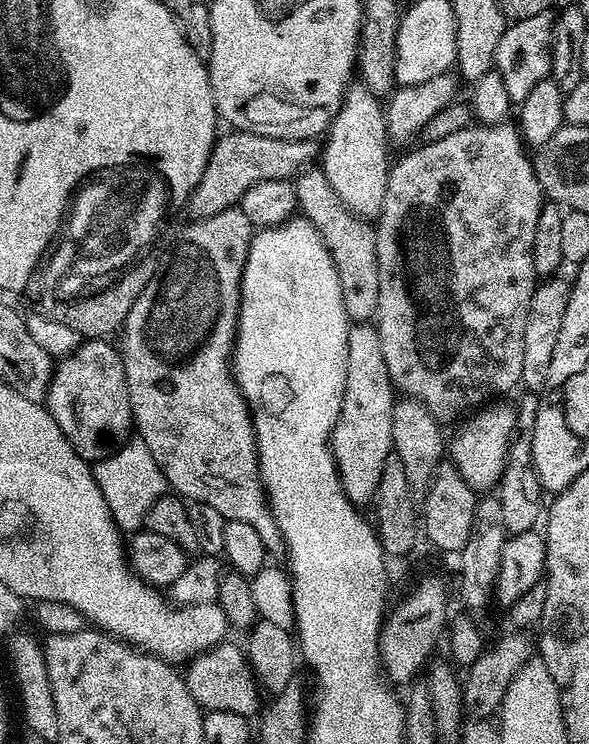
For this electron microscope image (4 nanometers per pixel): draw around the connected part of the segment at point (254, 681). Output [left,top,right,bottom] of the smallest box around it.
[186,643,262,717]

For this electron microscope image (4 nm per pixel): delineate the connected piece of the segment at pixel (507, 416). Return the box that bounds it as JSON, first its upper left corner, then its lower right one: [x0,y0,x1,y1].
[450,402,518,490]

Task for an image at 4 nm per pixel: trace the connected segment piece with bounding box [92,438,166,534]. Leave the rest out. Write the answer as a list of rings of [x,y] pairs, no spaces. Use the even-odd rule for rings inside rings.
[[[139,438],[129,440],[119,452],[110,454],[106,459],[95,461],[92,473],[112,511],[112,517],[128,534],[135,533],[143,525],[144,515],[166,490],[166,481],[158,462],[154,462],[154,454],[146,450],[144,441]]]

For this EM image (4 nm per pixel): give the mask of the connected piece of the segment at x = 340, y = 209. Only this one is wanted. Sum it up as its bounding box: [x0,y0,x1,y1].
[294,171,378,322]

